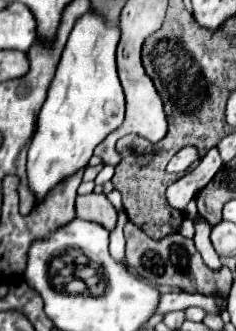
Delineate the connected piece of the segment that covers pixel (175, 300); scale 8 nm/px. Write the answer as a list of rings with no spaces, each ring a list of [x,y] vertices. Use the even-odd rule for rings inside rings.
[[[171,291],[171,293],[162,294],[159,301],[159,311],[156,314],[166,314],[167,311],[185,311],[187,307],[201,307],[207,313],[219,313],[215,307],[213,297],[201,295],[201,293],[189,293],[189,291]]]

